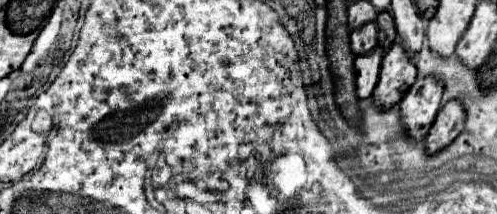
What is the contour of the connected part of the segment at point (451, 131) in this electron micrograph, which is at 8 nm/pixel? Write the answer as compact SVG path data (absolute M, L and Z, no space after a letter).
M452 98L450 102L446 102L440 108L440 112L426 136L426 150L430 154L434 154L434 152L442 150L444 146L448 146L464 130L464 122L466 122L466 110L460 100Z

